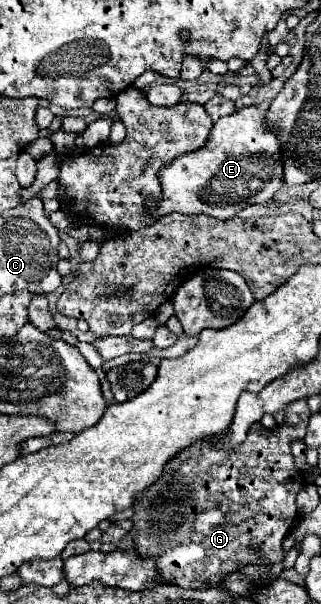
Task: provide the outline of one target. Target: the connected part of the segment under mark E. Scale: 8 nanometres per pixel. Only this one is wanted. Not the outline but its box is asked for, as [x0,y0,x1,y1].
[145,102,283,220]

